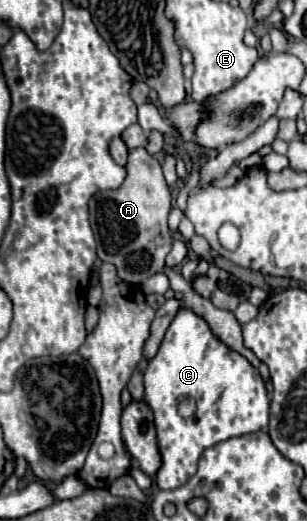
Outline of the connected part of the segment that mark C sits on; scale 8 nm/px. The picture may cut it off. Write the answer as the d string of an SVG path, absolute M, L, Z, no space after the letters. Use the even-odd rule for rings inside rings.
M188 307L178 309L156 357L148 361L144 387L144 399L154 413L158 447L162 453L162 467L156 473L160 489L184 485L196 473L204 449L236 435L266 429L268 423L270 401L260 373L242 355L216 339L208 323ZM180 397L196 399L198 405L192 417L182 417L178 413Z

